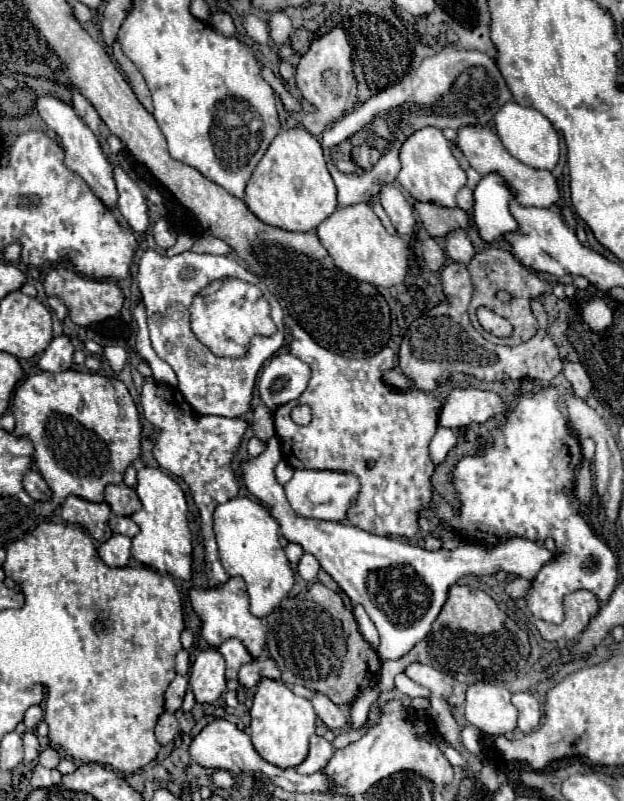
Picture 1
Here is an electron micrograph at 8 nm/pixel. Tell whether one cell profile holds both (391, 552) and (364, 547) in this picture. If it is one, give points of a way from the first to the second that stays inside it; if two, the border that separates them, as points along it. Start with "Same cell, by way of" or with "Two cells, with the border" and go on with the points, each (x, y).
Same cell, by way of (378, 545)

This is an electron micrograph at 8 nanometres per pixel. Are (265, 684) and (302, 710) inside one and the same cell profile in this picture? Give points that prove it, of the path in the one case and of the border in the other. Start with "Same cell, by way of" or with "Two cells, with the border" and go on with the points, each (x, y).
Same cell, by way of (288, 715)

